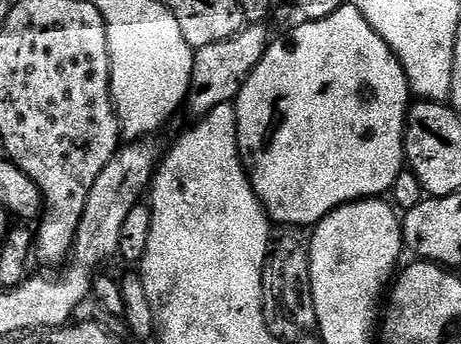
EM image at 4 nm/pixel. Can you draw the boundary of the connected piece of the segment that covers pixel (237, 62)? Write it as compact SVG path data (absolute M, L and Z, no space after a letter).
M252 23L243 27L240 33L236 33L228 41L218 41L216 45L204 45L195 50L188 96L188 108L190 107L194 117L207 115L209 111L216 109L216 105L234 103L237 100L238 94L242 92L242 86L248 81L248 77L252 73L252 69L256 69L256 65L260 65L266 48L272 42L272 34L270 35L268 28L266 23Z

